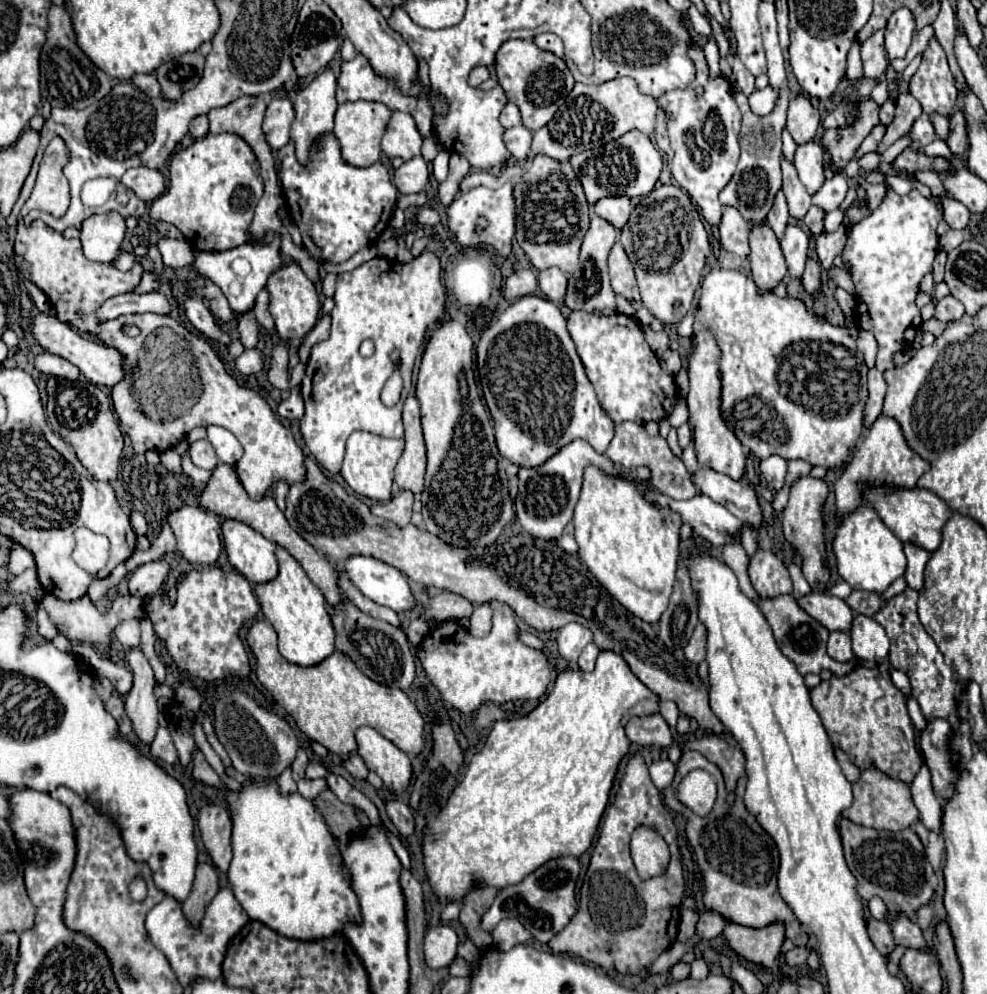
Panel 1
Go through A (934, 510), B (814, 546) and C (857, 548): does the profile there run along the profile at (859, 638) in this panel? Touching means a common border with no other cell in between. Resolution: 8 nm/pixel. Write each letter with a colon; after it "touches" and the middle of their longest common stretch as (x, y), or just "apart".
A: apart
B: apart
C: apart

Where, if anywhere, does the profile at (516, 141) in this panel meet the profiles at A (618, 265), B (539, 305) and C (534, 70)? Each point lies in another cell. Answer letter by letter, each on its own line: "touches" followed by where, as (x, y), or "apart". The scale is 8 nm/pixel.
A: apart
B: apart
C: touches (526, 127)

